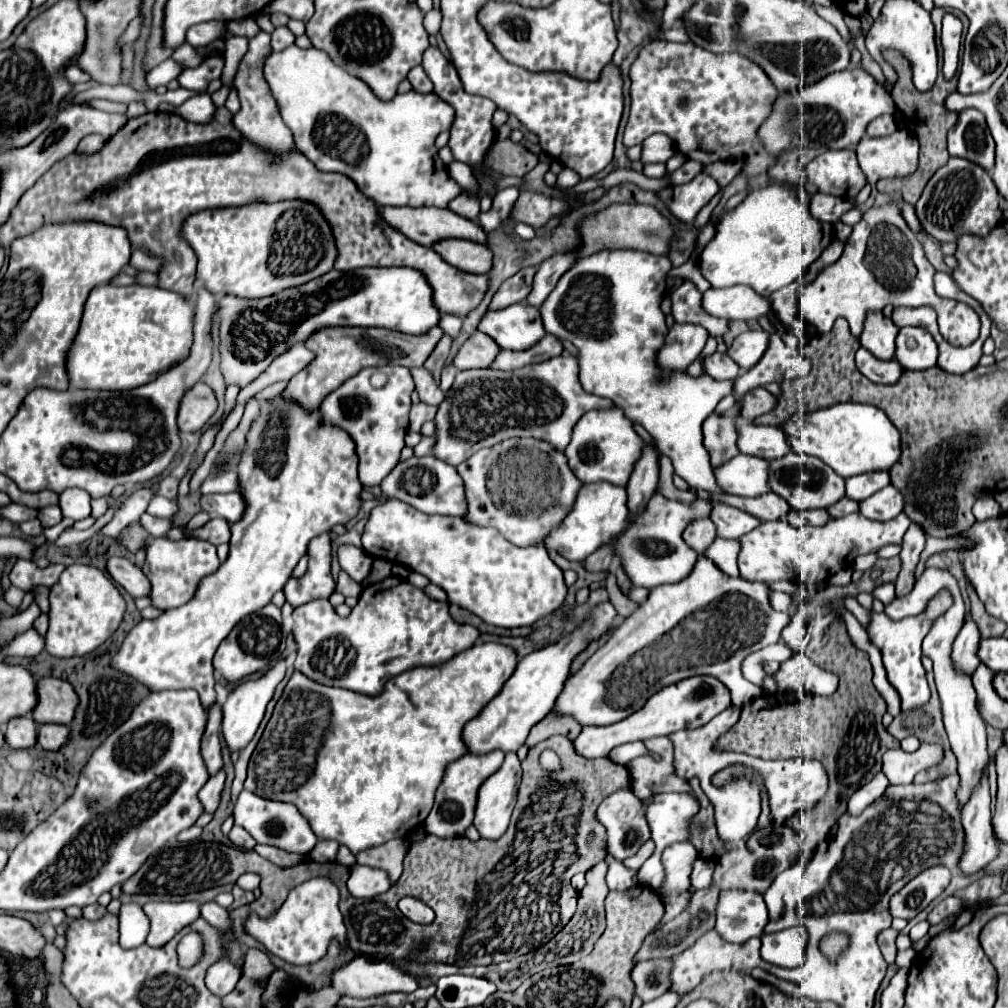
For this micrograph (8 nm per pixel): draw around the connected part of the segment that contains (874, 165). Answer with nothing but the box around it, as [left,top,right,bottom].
[855,129,919,185]

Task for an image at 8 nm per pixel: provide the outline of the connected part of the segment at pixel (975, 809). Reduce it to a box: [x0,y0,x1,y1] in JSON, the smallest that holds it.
[959,769,999,877]

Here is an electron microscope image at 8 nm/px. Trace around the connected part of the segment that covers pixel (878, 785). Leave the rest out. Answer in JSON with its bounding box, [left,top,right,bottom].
[847,773,889,815]

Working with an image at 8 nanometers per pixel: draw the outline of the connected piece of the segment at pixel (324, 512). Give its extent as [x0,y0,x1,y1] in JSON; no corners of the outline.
[113,395,363,707]

